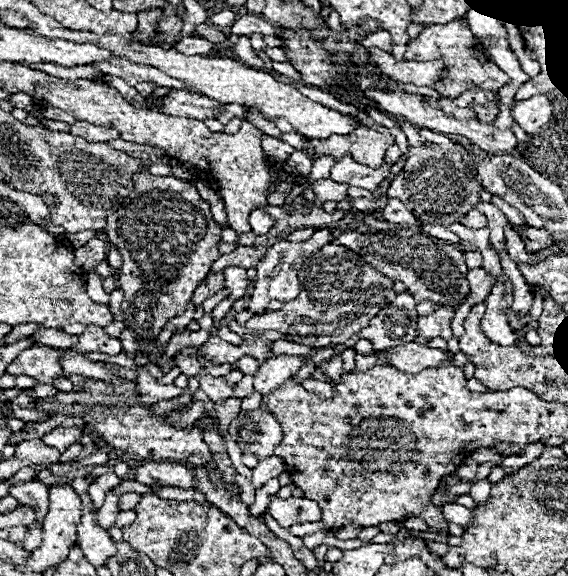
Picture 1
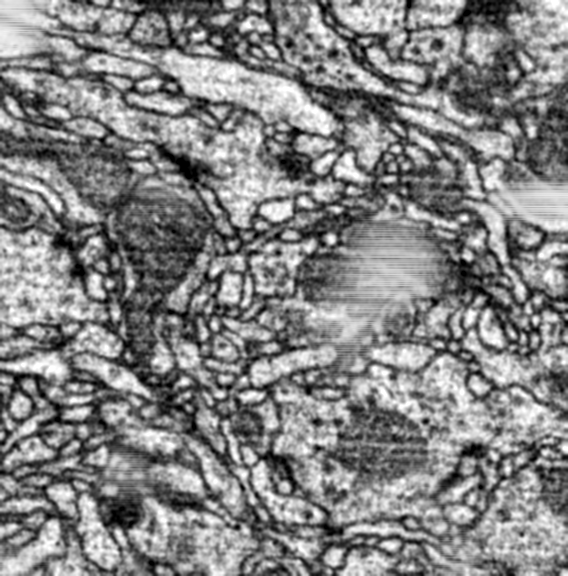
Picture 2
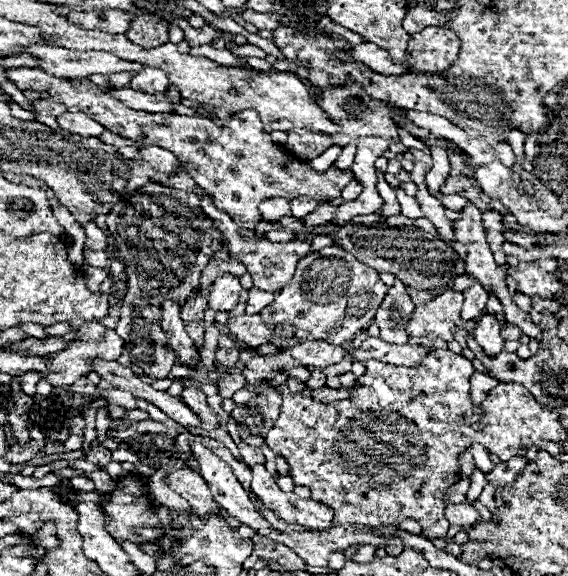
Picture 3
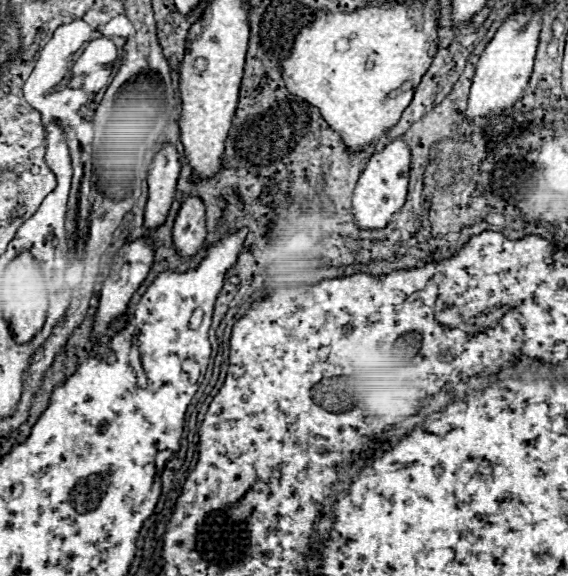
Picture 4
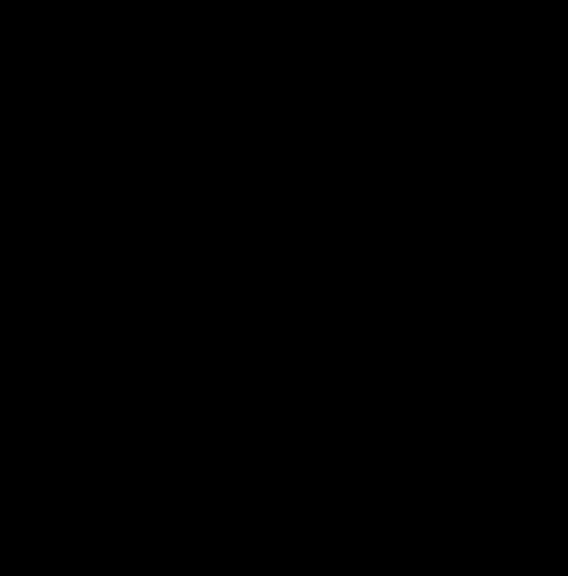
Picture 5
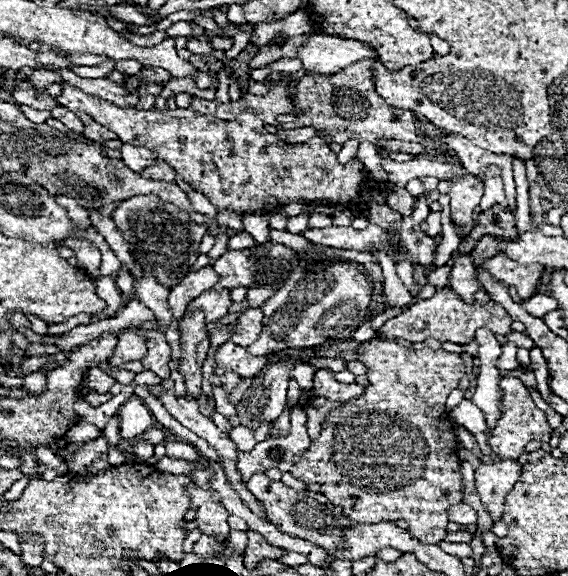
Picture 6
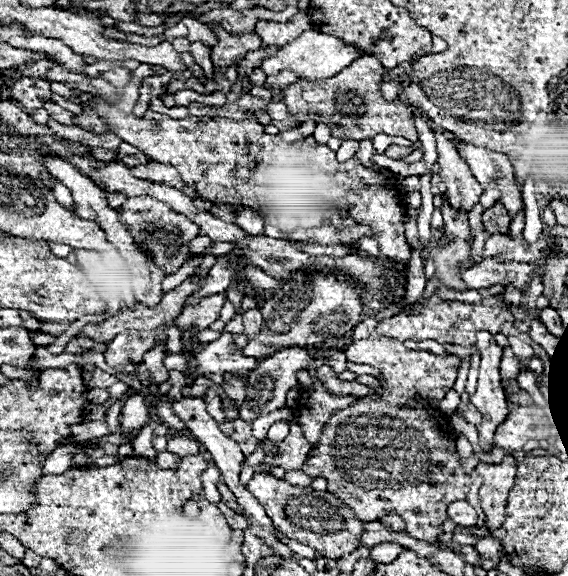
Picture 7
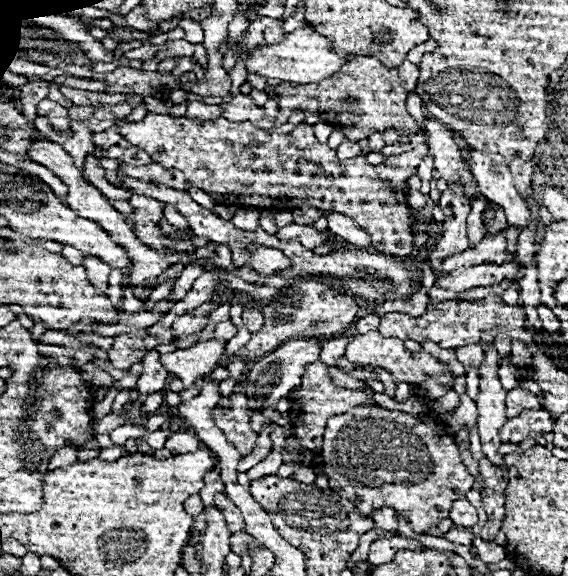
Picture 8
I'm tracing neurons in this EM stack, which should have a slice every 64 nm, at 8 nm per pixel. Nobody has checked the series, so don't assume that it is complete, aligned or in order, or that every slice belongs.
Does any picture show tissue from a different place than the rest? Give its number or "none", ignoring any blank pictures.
4

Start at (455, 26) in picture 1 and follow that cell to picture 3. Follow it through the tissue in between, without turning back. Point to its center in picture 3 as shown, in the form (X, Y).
(434, 52)

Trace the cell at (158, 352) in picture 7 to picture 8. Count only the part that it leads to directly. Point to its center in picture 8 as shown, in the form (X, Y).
(153, 381)

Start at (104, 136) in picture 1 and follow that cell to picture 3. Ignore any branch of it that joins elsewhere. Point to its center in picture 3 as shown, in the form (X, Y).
(79, 123)

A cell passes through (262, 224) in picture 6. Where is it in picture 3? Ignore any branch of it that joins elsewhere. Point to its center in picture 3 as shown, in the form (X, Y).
(282, 235)

